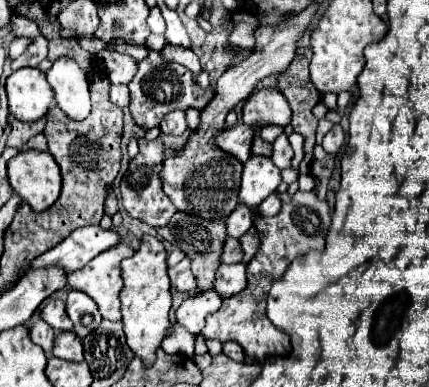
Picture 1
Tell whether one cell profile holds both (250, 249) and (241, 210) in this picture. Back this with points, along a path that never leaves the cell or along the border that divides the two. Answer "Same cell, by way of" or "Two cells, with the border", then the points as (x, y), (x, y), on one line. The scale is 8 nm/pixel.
Two cells, with the border (239, 239), (241, 238), (241, 236), (244, 236), (247, 233), (247, 230), (249, 230), (249, 228), (252, 228), (253, 225)

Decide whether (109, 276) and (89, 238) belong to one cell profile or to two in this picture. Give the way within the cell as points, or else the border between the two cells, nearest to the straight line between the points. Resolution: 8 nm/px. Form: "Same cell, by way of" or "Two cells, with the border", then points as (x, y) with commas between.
Two cells, with the border (66, 275), (81, 270), (85, 264), (96, 258), (101, 252), (120, 243)

